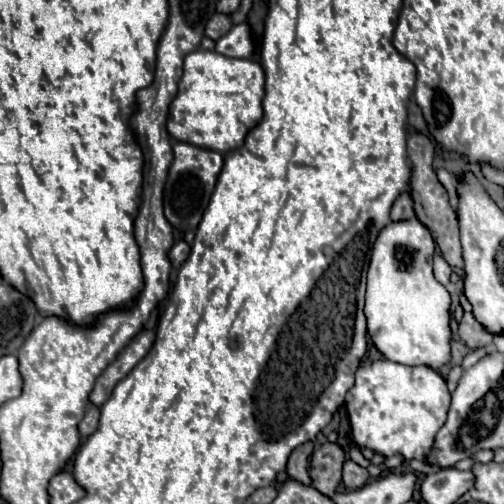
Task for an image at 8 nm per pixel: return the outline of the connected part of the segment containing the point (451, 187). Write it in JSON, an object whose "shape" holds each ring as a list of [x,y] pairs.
{"shape":[[[438,169],[436,171],[437,177],[440,181],[440,183],[444,186],[446,189],[448,196],[449,196],[449,202],[454,210],[457,210],[457,204],[458,204],[458,195],[456,190],[456,180],[454,177],[445,169]]]}

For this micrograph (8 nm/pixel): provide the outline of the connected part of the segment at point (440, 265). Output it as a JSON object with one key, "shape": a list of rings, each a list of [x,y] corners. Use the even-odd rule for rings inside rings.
{"shape":[[[436,256],[434,258],[434,276],[436,276],[436,280],[440,282],[440,284],[448,284],[450,282],[450,266],[446,264],[446,260],[442,258],[442,256]]]}

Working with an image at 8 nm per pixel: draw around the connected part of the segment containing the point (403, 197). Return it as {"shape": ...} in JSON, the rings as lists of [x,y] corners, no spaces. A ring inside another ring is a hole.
{"shape":[[[402,192],[394,206],[392,206],[392,212],[390,212],[390,218],[392,220],[408,220],[408,218],[414,218],[414,208],[412,208],[412,198],[408,192]]]}

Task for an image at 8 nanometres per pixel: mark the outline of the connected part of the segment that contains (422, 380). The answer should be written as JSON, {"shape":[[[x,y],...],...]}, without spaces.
{"shape":[[[390,360],[362,364],[356,372],[356,384],[346,394],[346,410],[354,440],[384,456],[402,454],[406,462],[412,458],[422,460],[428,454],[432,436],[446,420],[448,404],[450,392],[444,378],[434,368],[404,366]]]}

